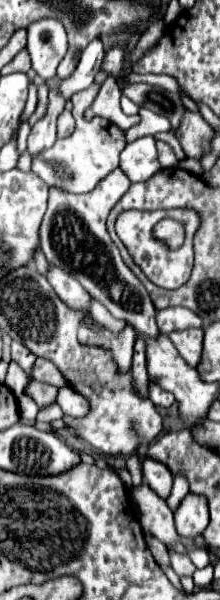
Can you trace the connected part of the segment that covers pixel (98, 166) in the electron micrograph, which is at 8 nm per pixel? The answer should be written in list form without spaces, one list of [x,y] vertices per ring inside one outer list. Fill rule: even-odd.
[[[94,82],[90,87],[72,96],[72,116],[75,120],[74,132],[68,138],[56,140],[52,148],[42,152],[42,156],[38,156],[32,162],[32,170],[46,184],[66,188],[68,192],[74,192],[74,194],[86,194],[102,180],[102,176],[106,176],[106,172],[112,172],[114,168],[118,168],[118,160],[120,160],[118,154],[122,152],[124,144],[130,138],[134,140],[138,136],[155,135],[159,132],[171,130],[171,123],[166,116],[156,114],[143,106],[139,111],[140,123],[135,125],[132,130],[128,130],[128,132],[122,132],[120,128],[112,126],[108,120],[104,120],[100,116],[94,116],[94,118],[86,120],[84,112],[91,106],[98,92],[100,92],[100,84]]]

